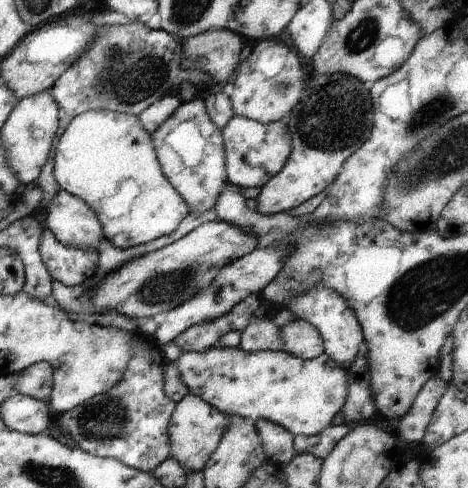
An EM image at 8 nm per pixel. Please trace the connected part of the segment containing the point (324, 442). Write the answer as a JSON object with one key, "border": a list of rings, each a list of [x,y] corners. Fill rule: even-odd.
{"border":[[[343,423],[338,426],[327,426],[321,433],[314,436],[296,435],[293,438],[297,454],[311,454],[324,460],[335,449],[336,443],[348,434],[351,425]]]}

